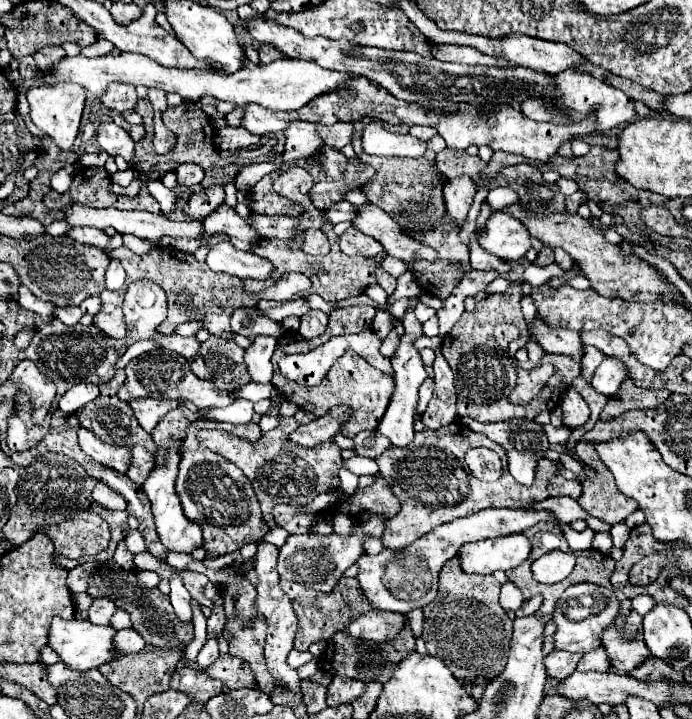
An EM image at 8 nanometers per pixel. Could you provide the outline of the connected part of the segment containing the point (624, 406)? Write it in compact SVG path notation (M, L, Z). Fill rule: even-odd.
M626 378L616 394L608 398L608 404L600 412L600 420L612 420L620 416L626 410L638 410L638 408L658 408L662 402L670 398L668 390L644 390L634 386L630 378Z

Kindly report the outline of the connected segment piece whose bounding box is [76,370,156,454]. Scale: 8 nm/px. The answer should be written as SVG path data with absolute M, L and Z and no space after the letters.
M118 370L110 382L100 386L100 396L76 412L76 418L78 418L82 428L94 432L98 438L102 438L108 444L114 444L114 446L136 446L136 444L140 444L148 452L156 454L156 444L152 442L150 434L144 432L142 426L136 422L132 408L126 402L120 402L120 398L116 396L116 392L118 392L118 388L122 386L124 380L126 380L124 370Z

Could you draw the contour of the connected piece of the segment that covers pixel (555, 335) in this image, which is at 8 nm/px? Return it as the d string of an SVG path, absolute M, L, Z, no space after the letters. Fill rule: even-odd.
M538 318L532 324L532 332L544 350L548 350L552 354L566 354L580 364L580 358L584 354L584 350L582 350L584 342L580 338L580 332L576 332L576 330L548 330L548 326L544 326L544 322L540 322Z

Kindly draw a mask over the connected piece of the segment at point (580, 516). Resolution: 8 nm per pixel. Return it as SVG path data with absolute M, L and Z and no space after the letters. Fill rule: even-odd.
M556 496L556 498L546 498L542 502L536 502L534 506L530 506L528 510L548 510L552 512L552 516L558 520L558 522L564 522L564 524L570 524L574 520L584 520L588 516L586 510L580 508L580 504L574 500L574 498L568 498L568 496Z

